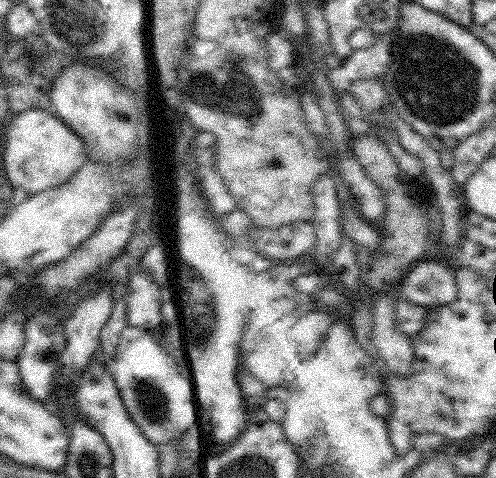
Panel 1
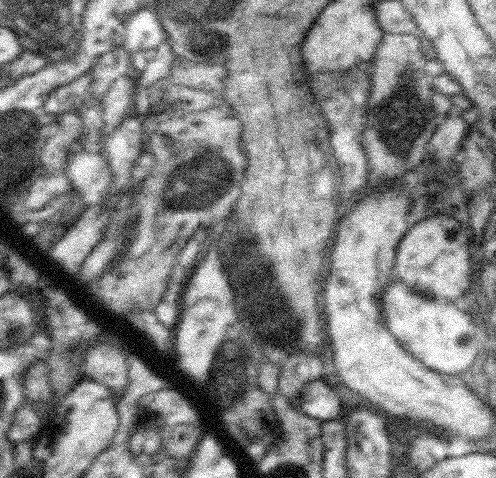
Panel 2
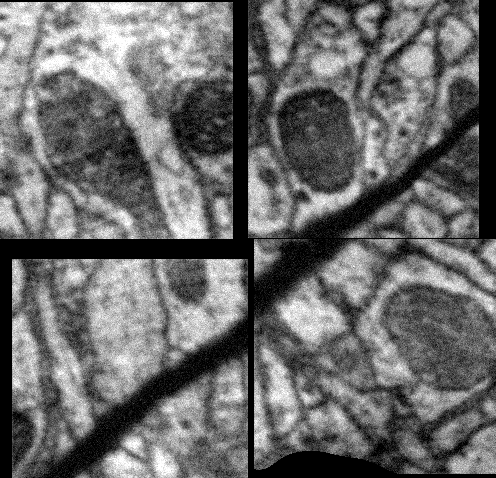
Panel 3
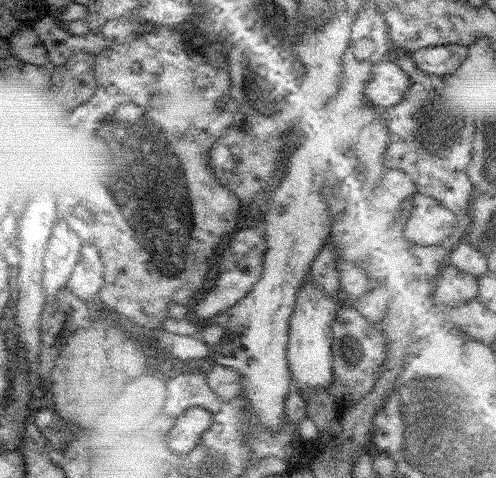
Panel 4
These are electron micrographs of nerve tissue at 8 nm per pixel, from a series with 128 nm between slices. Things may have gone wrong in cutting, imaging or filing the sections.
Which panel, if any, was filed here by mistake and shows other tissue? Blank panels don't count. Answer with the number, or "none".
none

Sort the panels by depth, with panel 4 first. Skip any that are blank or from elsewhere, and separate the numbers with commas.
4, 3, 2, 1

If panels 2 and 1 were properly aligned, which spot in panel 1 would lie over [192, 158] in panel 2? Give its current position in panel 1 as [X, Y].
[235, 72]

